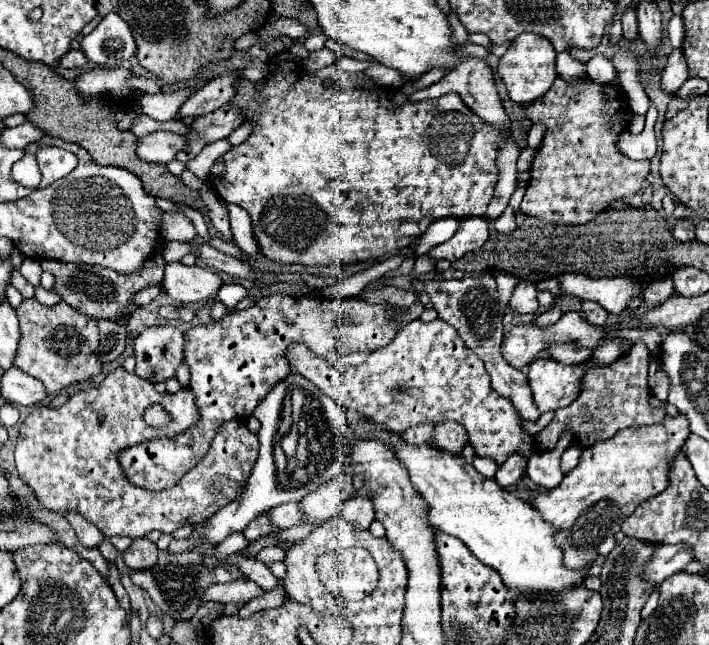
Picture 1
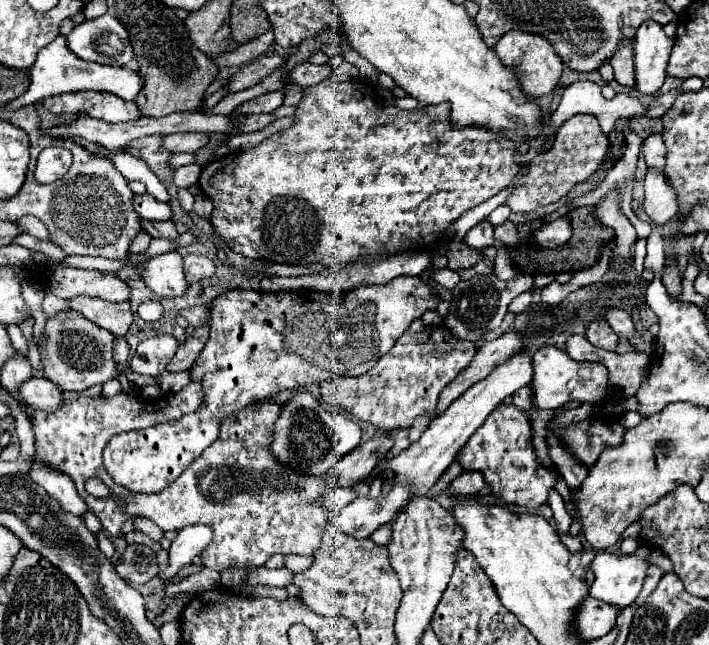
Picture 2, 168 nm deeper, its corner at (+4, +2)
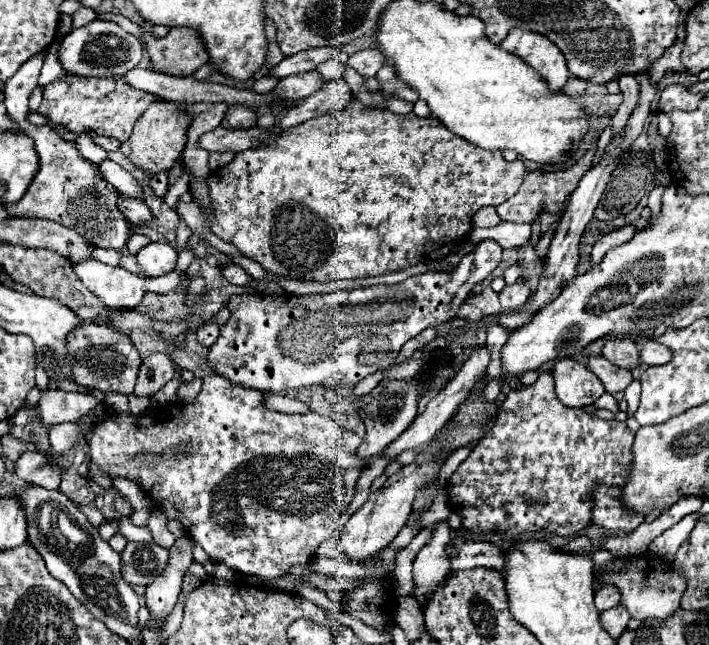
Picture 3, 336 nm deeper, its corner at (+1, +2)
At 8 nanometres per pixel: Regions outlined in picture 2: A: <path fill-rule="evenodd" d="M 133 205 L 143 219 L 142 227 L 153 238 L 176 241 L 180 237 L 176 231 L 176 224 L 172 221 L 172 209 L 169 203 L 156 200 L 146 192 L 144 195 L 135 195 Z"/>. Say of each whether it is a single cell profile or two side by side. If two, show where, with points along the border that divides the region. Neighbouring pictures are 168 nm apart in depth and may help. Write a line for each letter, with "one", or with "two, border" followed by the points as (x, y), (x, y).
A: two, border (143, 220), (157, 221), (171, 220)

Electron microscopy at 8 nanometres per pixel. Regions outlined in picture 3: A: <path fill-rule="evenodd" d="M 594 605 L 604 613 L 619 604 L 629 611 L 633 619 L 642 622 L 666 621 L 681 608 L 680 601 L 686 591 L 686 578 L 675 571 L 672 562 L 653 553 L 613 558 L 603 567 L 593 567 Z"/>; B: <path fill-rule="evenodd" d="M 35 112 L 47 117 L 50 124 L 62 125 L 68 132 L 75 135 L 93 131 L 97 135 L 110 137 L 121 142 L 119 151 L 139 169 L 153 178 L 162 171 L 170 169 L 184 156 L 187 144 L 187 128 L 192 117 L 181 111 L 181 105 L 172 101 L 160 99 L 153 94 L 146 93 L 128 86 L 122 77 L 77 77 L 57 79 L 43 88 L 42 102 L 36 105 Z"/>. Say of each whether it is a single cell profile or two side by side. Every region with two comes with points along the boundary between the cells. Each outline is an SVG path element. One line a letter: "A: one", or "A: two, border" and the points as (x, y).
A: two, border (594, 592), (602, 586), (612, 583), (619, 592), (620, 603)
B: two, border (158, 100), (151, 102), (145, 108), (134, 123), (128, 139), (122, 144)

